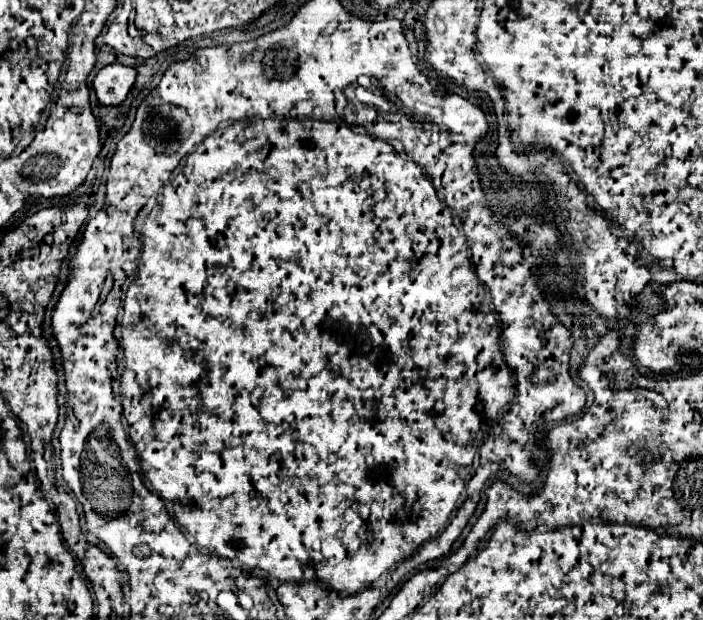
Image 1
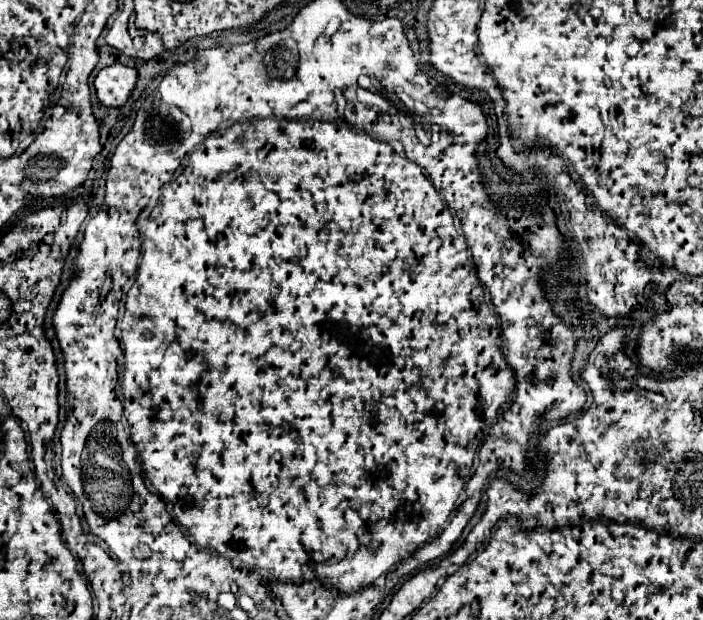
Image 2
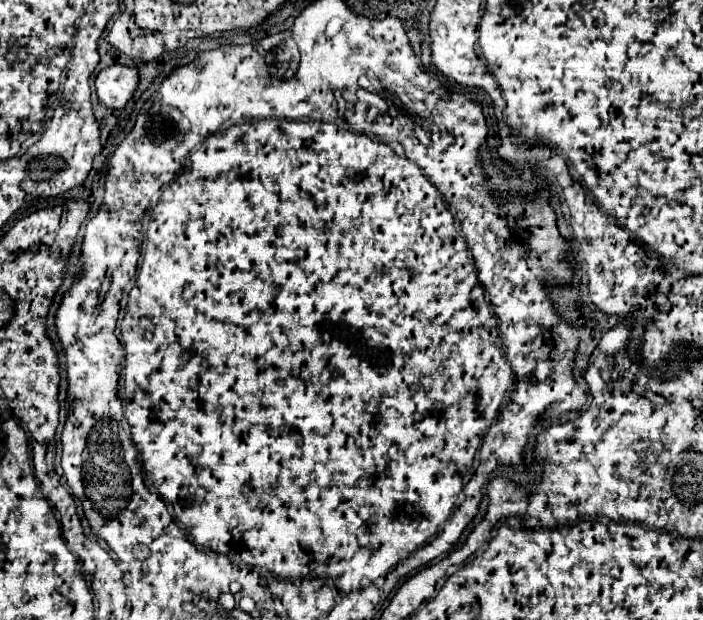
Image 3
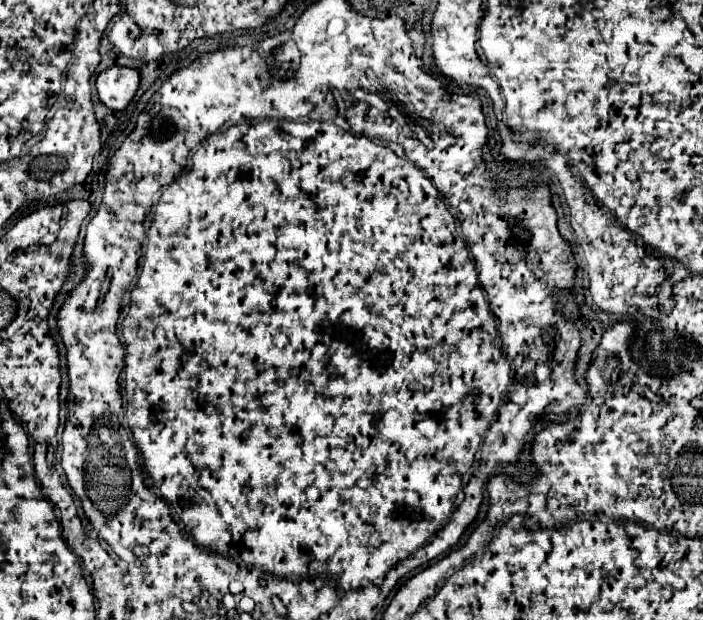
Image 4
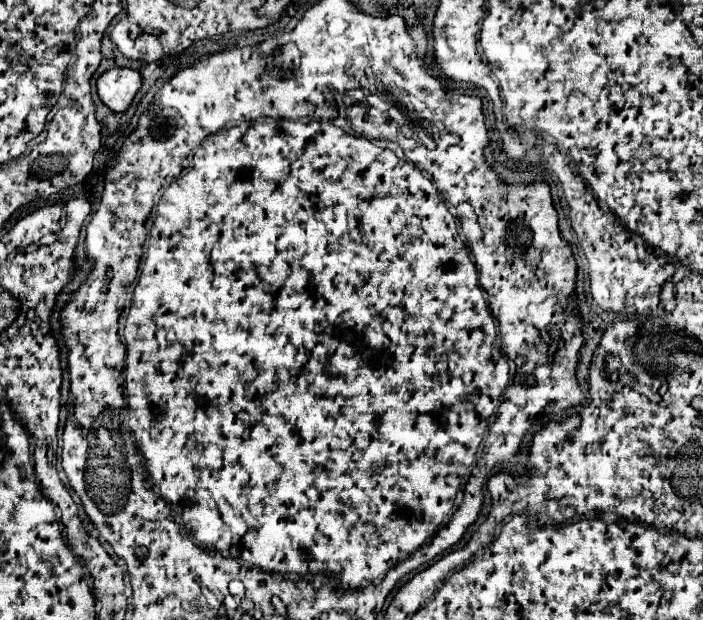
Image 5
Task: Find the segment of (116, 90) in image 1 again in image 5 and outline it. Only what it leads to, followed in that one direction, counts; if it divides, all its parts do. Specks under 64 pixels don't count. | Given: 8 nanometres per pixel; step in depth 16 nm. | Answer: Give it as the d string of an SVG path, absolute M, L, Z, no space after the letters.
M112 68L98 78L98 94L102 102L114 112L126 112L140 86L140 72L130 68Z

